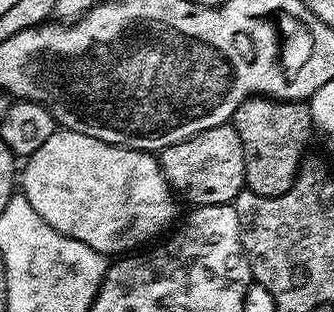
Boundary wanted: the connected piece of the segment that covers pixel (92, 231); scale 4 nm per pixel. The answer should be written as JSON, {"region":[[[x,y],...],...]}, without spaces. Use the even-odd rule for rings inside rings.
{"region":[[[59,127],[49,139],[45,139],[45,143],[41,143],[41,147],[37,147],[33,156],[26,158],[24,165],[27,166],[21,169],[21,193],[23,189],[22,196],[30,203],[31,209],[37,211],[49,227],[61,231],[61,235],[93,247],[96,255],[127,255],[142,250],[148,243],[162,238],[176,224],[177,197],[167,184],[154,152],[110,145],[101,139]]]}

